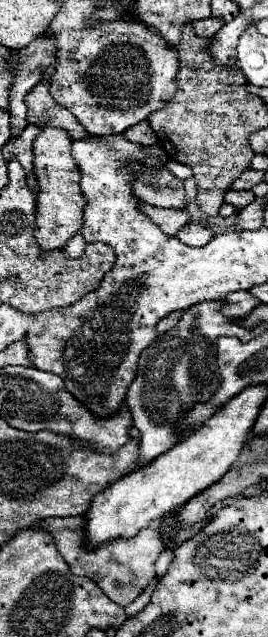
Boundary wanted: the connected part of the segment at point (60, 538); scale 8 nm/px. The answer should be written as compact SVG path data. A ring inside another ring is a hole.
M54 517L54 519L42 519L32 525L32 529L48 531L54 537L56 549L66 559L66 563L72 567L74 575L88 577L118 605L126 607L132 603L156 577L154 573L154 561L164 549L162 535L152 527L146 527L146 531L140 531L134 539L122 539L122 543L110 543L110 547L98 547L98 551L86 551L82 547L82 517Z

